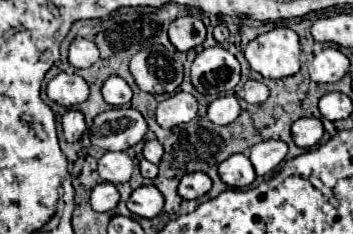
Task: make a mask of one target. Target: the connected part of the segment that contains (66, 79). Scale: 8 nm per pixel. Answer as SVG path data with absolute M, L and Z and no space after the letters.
M61 72L47 84L47 96L65 108L71 108L89 98L89 86L81 76Z

